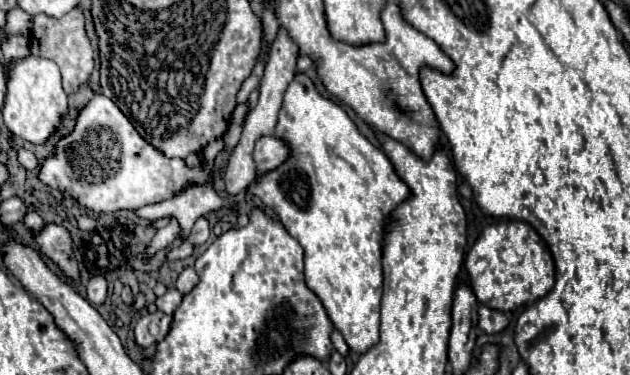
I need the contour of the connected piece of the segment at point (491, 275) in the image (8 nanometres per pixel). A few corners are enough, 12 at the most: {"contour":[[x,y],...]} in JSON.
{"contour":[[523,220],[485,226],[465,258],[501,312],[555,284],[549,246]]}

